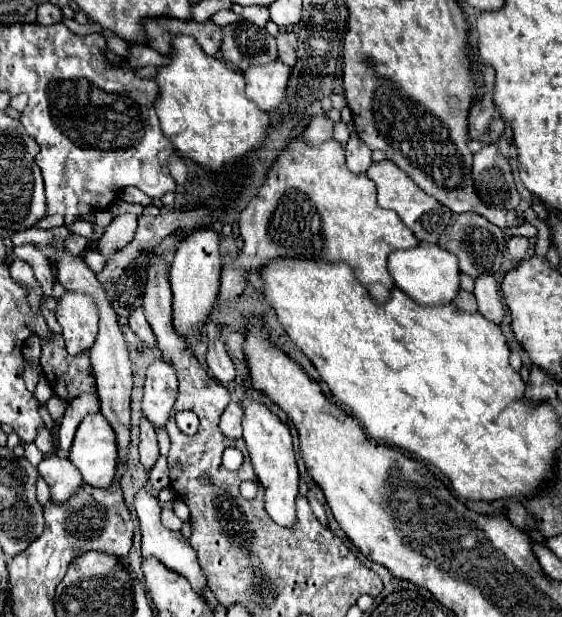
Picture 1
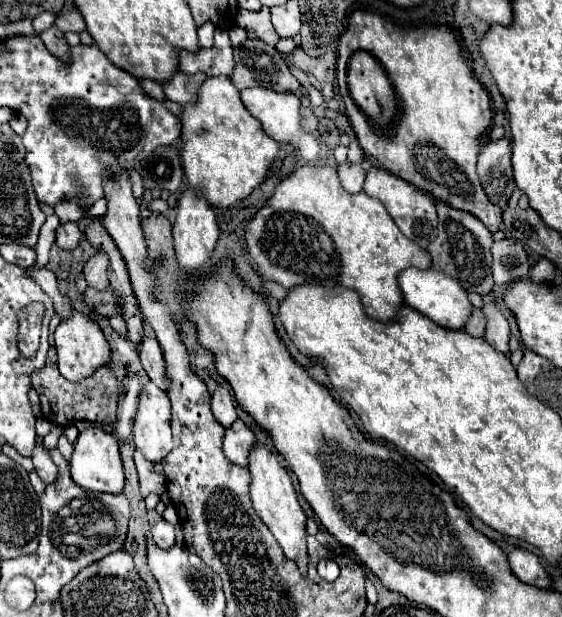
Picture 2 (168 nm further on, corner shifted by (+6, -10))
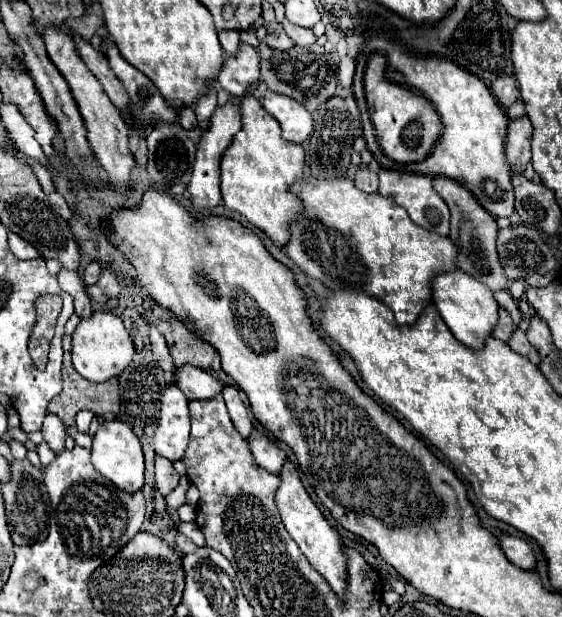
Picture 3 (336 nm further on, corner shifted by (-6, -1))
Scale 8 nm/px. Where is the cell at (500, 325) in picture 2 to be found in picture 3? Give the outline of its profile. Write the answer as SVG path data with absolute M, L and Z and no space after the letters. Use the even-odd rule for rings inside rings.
M516 328L516 330L514 330L514 334L512 334L512 336L510 336L510 340L508 340L508 346L510 346L514 352L518 352L520 356L528 358L530 362L534 362L534 364L538 364L538 362L540 362L538 352L530 346L530 342L528 342L528 338L526 338L526 332L522 332L520 328Z

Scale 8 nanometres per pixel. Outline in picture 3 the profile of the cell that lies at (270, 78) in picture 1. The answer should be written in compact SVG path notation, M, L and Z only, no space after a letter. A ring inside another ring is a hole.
M266 90L266 94L262 96L262 106L270 116L274 116L280 122L284 140L302 144L312 134L312 114L304 110L304 106L294 98Z

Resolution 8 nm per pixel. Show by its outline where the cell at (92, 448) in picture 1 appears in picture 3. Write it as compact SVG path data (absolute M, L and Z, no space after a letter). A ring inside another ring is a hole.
M108 420L102 422L94 434L92 442L92 464L96 472L100 472L104 478L120 486L124 492L136 492L144 484L144 456L142 456L142 446L132 432L128 424L122 420Z

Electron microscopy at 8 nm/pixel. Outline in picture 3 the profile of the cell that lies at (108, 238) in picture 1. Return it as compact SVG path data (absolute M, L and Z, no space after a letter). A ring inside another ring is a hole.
M104 268L102 272L100 272L100 280L98 280L98 284L100 284L100 288L104 290L104 294L108 296L108 298L118 298L120 296L120 282L118 282L118 278L116 278L116 274L112 272L112 270L108 270L108 268Z

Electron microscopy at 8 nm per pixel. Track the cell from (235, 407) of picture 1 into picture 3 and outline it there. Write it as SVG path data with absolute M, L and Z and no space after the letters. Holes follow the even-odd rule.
M254 428L252 434L248 436L248 446L250 446L250 450L252 450L254 460L256 460L262 468L270 470L272 474L278 474L278 472L280 472L280 468L282 468L282 464L284 464L284 460L286 460L286 454L284 454L284 450L280 450L268 436L264 436L262 432L258 432L258 430Z

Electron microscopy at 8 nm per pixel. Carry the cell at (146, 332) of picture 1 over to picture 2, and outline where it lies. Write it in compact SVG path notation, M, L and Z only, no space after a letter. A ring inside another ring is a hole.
M144 337L144 343L138 347L142 365L150 377L152 383L156 383L160 389L168 391L168 375L166 375L166 363L164 363L164 353L160 345L156 343L154 337Z

